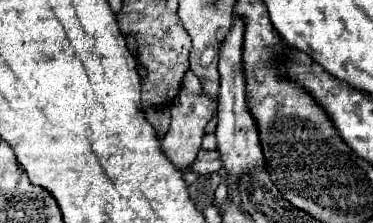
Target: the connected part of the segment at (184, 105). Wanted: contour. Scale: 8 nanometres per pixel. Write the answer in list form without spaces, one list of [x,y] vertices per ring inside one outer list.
[[[180,92],[176,96],[176,100],[172,102],[172,124],[170,124],[170,130],[166,132],[166,136],[162,138],[162,152],[166,154],[166,158],[180,170],[188,168],[194,160],[196,160],[196,154],[200,152],[202,148],[202,138],[204,138],[204,128],[206,124],[212,120],[214,112],[216,112],[216,98],[200,92],[200,94],[186,94],[186,92]]]

